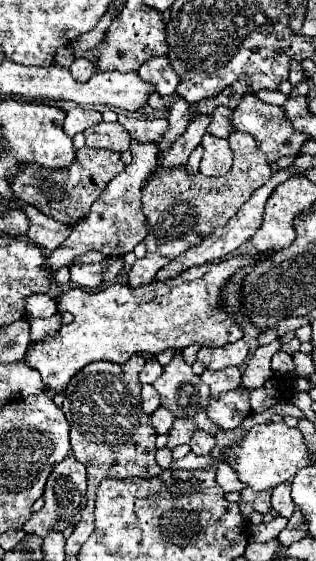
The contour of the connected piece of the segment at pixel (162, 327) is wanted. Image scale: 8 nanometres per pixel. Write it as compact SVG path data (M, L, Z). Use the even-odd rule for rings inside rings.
M233 256L229 260L221 260L221 262L213 262L213 264L205 264L205 266L197 266L197 268L189 268L183 274L167 280L167 282L151 282L147 286L139 286L139 288L129 288L127 284L113 284L107 286L105 290L99 292L83 292L83 290L69 290L65 292L59 302L57 302L57 310L61 314L71 312L73 314L73 322L71 324L63 324L61 330L57 332L57 336L47 338L39 344L29 346L27 354L25 354L25 364L31 368L37 368L41 372L41 378L47 386L49 392L61 392L67 382L87 364L91 362L99 362L99 360L109 360L109 362L117 362L123 364L127 362L133 354L157 354L169 348L187 348L191 344L199 344L199 346L219 346L219 344L227 344L227 342L235 342L243 336L243 328L223 310L223 288L227 284L227 280L241 272L247 266L257 264L257 256Z

